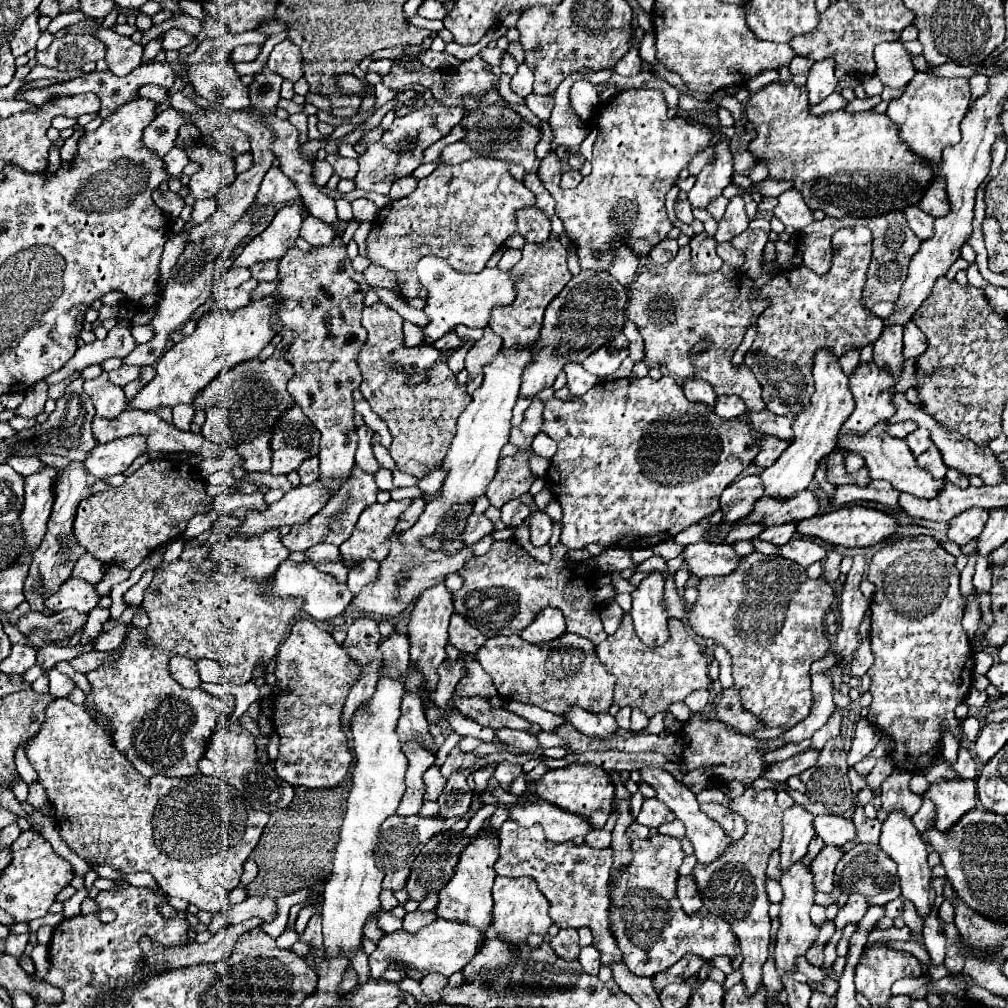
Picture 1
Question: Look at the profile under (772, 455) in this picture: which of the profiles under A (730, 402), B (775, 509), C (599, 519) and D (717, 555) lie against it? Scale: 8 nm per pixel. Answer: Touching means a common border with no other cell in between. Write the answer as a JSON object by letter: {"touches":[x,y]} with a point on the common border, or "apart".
{"A":"apart","B":"apart","C":{"touches":[767,435]},"D":"apart"}

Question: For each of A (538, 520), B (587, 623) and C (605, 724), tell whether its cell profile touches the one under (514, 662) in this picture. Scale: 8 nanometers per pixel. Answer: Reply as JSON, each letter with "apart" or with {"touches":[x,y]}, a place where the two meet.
{"A":"apart","B":{"touches":[582,637]},"C":{"touches":[584,709]}}

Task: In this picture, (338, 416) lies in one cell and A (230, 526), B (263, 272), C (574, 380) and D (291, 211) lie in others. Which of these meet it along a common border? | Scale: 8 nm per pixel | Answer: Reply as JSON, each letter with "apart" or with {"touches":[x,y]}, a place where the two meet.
{"A":{"touches":[327,483]},"B":{"touches":[278,268]},"C":"apart","D":{"touches":[286,251]}}

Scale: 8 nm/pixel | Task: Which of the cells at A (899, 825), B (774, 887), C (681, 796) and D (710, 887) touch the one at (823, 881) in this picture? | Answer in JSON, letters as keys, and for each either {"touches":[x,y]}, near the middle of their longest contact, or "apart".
{"A":"apart","B":"apart","C":"apart","D":"apart"}

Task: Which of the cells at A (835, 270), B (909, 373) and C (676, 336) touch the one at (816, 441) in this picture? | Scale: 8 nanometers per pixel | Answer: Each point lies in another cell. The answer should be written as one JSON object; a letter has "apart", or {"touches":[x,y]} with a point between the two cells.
{"A":{"touches":[813,376]},"B":"apart","C":"apart"}

